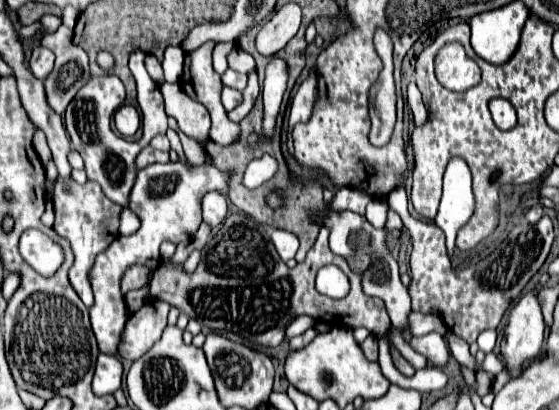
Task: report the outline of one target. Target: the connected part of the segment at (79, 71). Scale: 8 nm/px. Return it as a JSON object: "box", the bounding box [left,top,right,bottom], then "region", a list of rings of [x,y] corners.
{"box":[40,25,90,113],"region":[[[60,25],[60,29],[40,39],[41,45],[51,49],[56,56],[52,73],[44,79],[46,99],[56,113],[64,113],[68,101],[72,101],[76,91],[90,79],[88,55],[74,45],[73,36],[72,29]]]}

